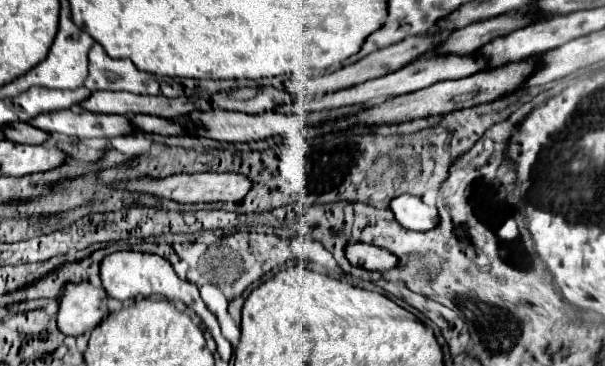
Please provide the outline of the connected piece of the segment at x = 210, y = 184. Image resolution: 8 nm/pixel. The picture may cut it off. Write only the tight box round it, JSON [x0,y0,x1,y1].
[114,173,250,203]

